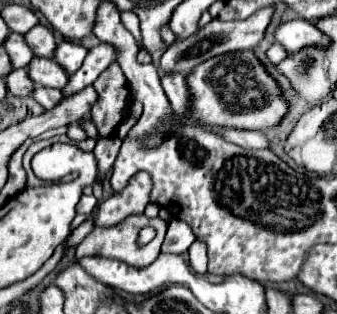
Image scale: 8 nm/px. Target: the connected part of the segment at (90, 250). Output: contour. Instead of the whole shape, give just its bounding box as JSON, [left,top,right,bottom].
[77,214,167,268]

